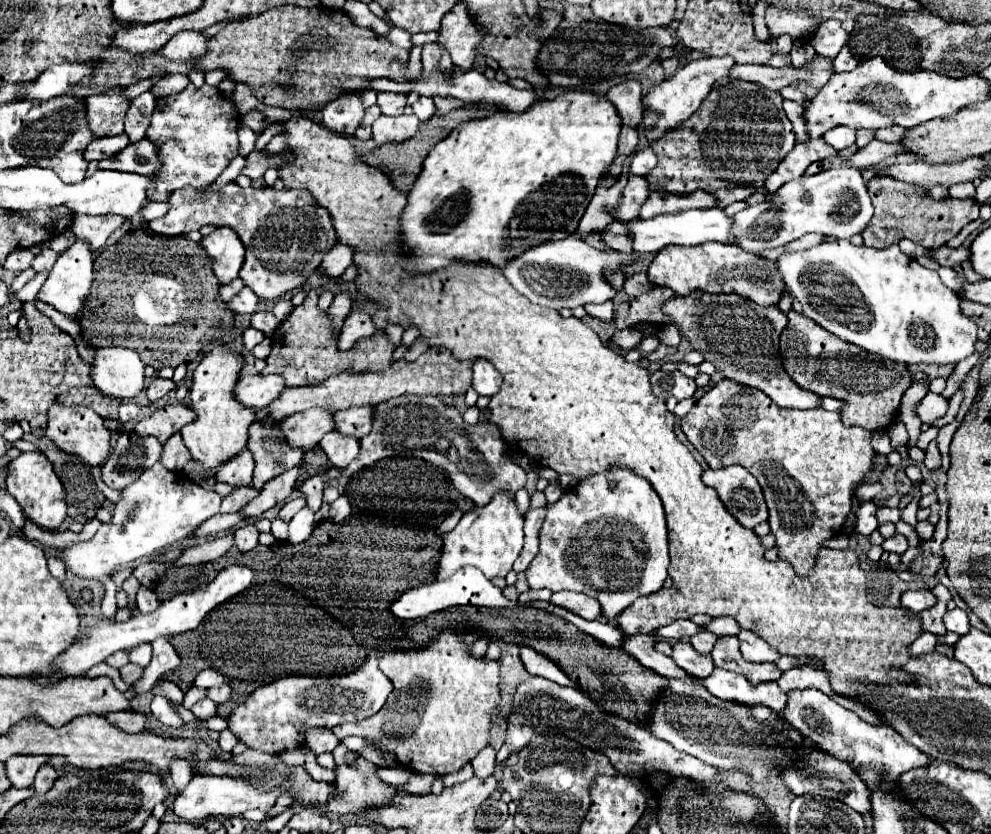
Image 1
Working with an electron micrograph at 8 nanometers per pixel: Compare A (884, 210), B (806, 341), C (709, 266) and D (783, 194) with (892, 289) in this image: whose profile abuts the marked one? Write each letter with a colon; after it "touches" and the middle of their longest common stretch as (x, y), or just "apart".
A: touches (880, 248)
B: touches (853, 343)
C: touches (782, 276)
D: touches (844, 238)

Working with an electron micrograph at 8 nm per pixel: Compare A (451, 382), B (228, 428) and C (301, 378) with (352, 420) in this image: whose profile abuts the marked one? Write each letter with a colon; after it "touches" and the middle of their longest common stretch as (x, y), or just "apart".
A: touches (353, 407)
B: apart
C: apart

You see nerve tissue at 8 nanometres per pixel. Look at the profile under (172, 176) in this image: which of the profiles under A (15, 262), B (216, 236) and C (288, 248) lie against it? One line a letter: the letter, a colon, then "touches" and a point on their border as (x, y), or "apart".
A: apart
B: apart
C: touches (184, 188)

